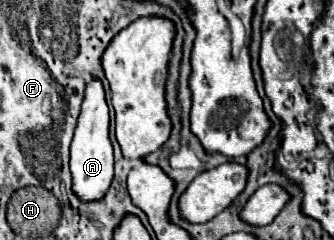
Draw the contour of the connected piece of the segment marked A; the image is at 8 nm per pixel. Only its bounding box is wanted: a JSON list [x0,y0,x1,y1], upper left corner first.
[70,80,114,202]

